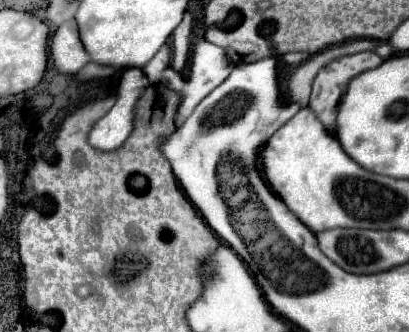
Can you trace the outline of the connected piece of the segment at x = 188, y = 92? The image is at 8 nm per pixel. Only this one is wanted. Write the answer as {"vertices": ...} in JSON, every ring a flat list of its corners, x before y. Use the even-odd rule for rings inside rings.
{"vertices":[[195,42,193,44,193,58,191,58,191,74,189,78,182,78,182,75,175,72,171,67,167,67,162,73,162,82,171,89,180,92,183,96,181,106,175,114,175,122,183,124,183,120,193,112,193,108,211,92,215,90,231,72,231,62,225,56,225,50,221,50,219,46,211,44,211,42]]}

